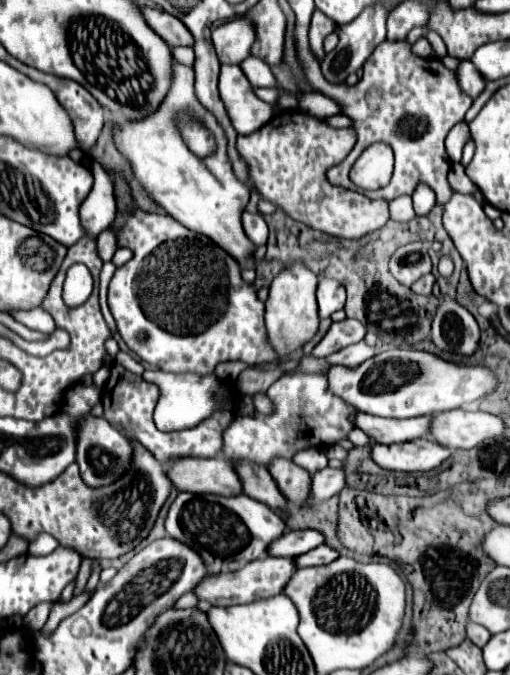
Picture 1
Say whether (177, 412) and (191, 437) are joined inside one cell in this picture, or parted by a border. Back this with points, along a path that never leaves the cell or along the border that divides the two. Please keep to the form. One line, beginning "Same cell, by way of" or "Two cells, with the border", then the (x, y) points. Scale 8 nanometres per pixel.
Two cells, with the border (151, 383), (157, 384), (160, 389), (160, 397), (153, 413), (153, 419), (154, 424), (162, 432), (170, 433), (193, 428), (208, 418), (219, 405)

